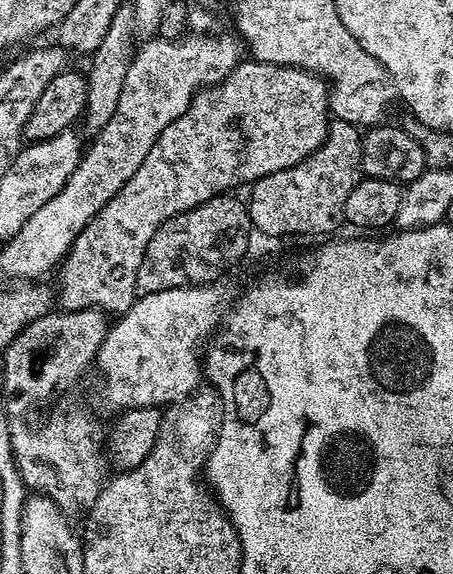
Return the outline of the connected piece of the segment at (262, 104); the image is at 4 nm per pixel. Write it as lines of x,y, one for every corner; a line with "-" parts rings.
253,59
239,60
238,66
220,84
199,89
188,109
184,111
184,115
180,115
180,119
176,119
172,123
168,123
168,127
164,127
164,131
158,136
158,142
152,147
152,151
148,151
144,163
140,163
140,167
136,167
136,175
132,175
132,179
128,179
128,183
124,183
124,187
120,187
120,191
116,195
112,195
112,199
108,199
108,203
104,203
104,207
100,207
100,211
88,222
84,227
84,231
80,231
80,235
76,235
70,252
66,255
66,260
60,266
62,282
59,283
58,289
56,285
57,296
58,293
62,296
61,308
63,310
97,309
106,315
127,313
134,306
136,279
140,271
140,263
144,259
144,251
155,231
168,219
172,219
189,209
195,209
197,205
204,203
208,199
225,194
227,191
234,191
237,185
246,187
258,181
261,177
271,177
276,171
292,167
296,163
300,163
308,155
312,155
322,146
326,138
326,132
330,130
332,120
330,103
331,98
328,96
327,82
318,74
309,73
307,69
293,69
291,65
269,65
263,61

